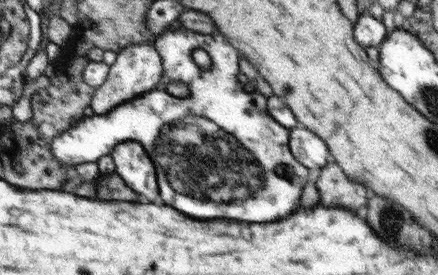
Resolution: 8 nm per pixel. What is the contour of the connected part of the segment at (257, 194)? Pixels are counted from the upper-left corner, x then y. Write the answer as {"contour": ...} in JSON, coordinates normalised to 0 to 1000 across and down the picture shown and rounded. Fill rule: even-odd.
{"contour":[[[388,91],[374,120],[352,142],[352,164],[372,211],[374,262],[368,302],[342,335],[274,378],[253,407],[192,425],[174,462],[146,476],[121,509],[121,560],[139,589],[176,604],[251,567],[263,527],[272,520],[315,516],[352,582],[354,607],[365,625],[358,669],[374,738],[447,796],[534,796],[566,811],[616,811],[662,782],[680,745],[689,745],[685,716],[703,651],[703,611],[664,553],[662,473],[639,455],[616,418],[607,353],[580,331],[562,338],[553,324],[543,295],[543,185],[498,120],[457,127],[416,95],[397,109]],[[443,178],[466,178],[484,200],[484,244],[475,258],[461,258],[438,222]],[[406,295],[420,302],[432,331],[432,345],[416,360],[393,349],[377,327],[384,302]]]}

